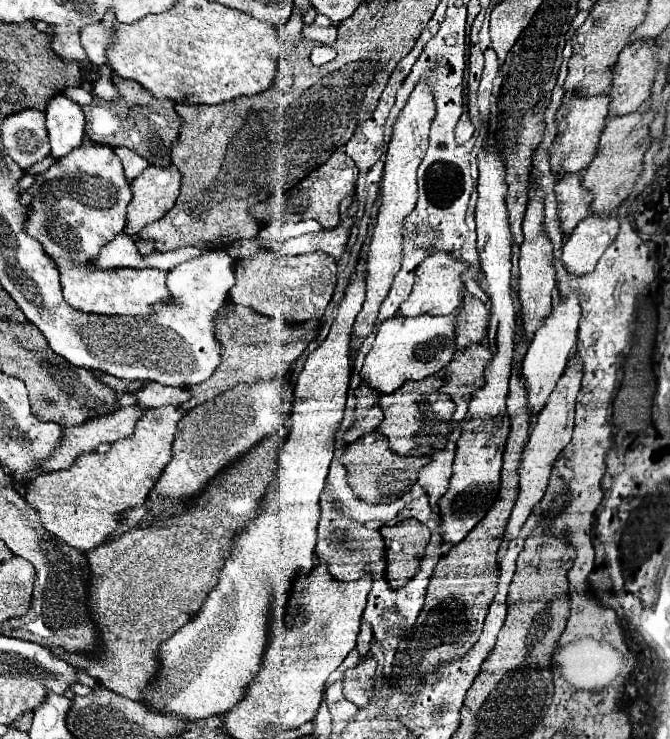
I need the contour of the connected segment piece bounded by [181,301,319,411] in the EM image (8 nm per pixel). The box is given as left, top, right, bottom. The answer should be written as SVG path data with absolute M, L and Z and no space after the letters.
M225 301L215 315L215 339L219 341L221 347L221 365L207 381L187 387L189 401L181 403L181 407L189 411L195 405L209 401L225 393L227 389L233 389L239 383L253 383L255 379L277 379L287 375L293 361L315 339L317 329L319 329L319 321L289 325L279 319L263 317L245 305Z

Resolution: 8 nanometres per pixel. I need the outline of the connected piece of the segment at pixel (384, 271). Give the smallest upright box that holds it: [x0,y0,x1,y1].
[351,79,437,351]

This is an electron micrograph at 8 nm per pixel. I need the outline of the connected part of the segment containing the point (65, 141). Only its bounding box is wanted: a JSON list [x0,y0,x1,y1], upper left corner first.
[45,93,85,155]

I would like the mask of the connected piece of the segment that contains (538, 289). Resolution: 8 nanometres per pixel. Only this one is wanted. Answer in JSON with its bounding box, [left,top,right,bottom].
[519,191,555,343]

